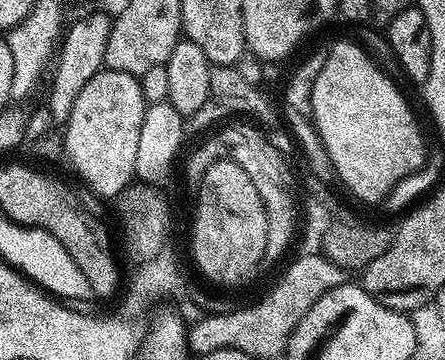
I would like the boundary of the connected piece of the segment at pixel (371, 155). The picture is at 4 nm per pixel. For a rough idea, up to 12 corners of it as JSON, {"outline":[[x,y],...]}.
{"outline":[[354,43],[326,51],[314,130],[378,203],[426,163],[418,119]]}

